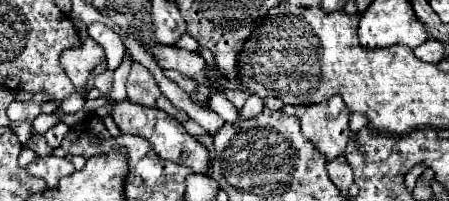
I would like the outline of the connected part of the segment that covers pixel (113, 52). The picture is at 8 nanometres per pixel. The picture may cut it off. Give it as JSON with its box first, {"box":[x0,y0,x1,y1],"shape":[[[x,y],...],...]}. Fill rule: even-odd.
{"box":[88,22,126,72],"shape":[[[102,22],[88,24],[88,36],[94,38],[104,48],[106,62],[108,62],[108,70],[114,72],[122,64],[124,54],[126,54],[126,46],[122,44],[122,38],[112,28],[108,28]]]}

